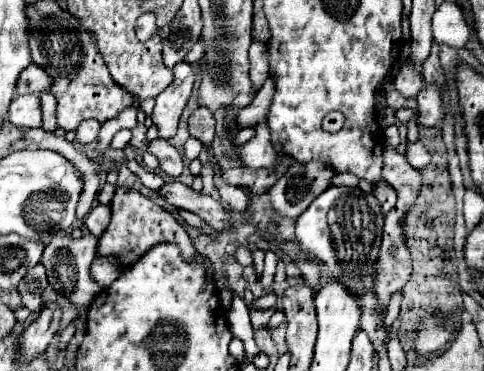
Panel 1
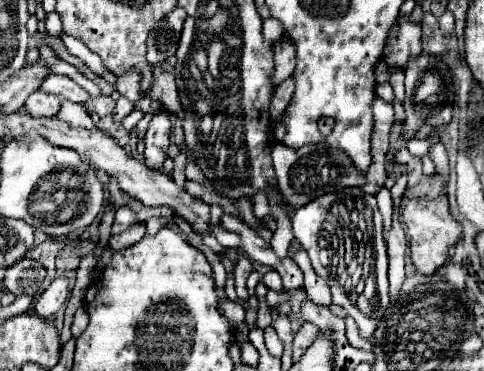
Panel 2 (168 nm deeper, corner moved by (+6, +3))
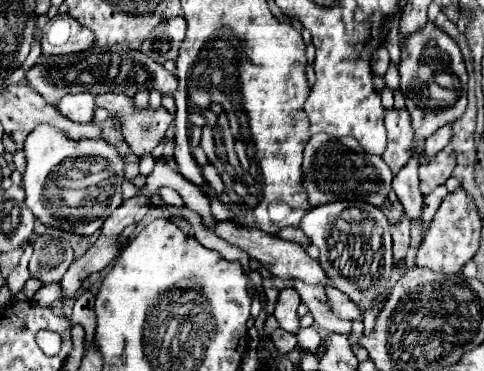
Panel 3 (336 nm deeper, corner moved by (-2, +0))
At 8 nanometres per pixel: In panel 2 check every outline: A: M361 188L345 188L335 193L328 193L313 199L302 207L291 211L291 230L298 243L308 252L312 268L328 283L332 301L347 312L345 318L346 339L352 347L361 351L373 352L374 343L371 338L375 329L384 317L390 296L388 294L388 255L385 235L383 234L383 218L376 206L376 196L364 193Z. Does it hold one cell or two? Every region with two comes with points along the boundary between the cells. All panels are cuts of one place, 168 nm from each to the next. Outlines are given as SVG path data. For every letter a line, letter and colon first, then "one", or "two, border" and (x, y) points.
A: two, border (348, 316), (355, 321), (359, 333), (370, 339)

